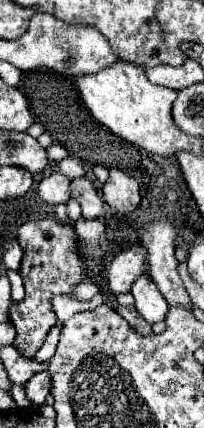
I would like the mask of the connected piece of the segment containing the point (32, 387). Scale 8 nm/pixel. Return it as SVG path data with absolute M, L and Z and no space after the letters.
M40 372L40 374L32 376L26 382L26 392L28 392L28 398L34 404L44 404L46 396L50 394L50 376L46 372Z

